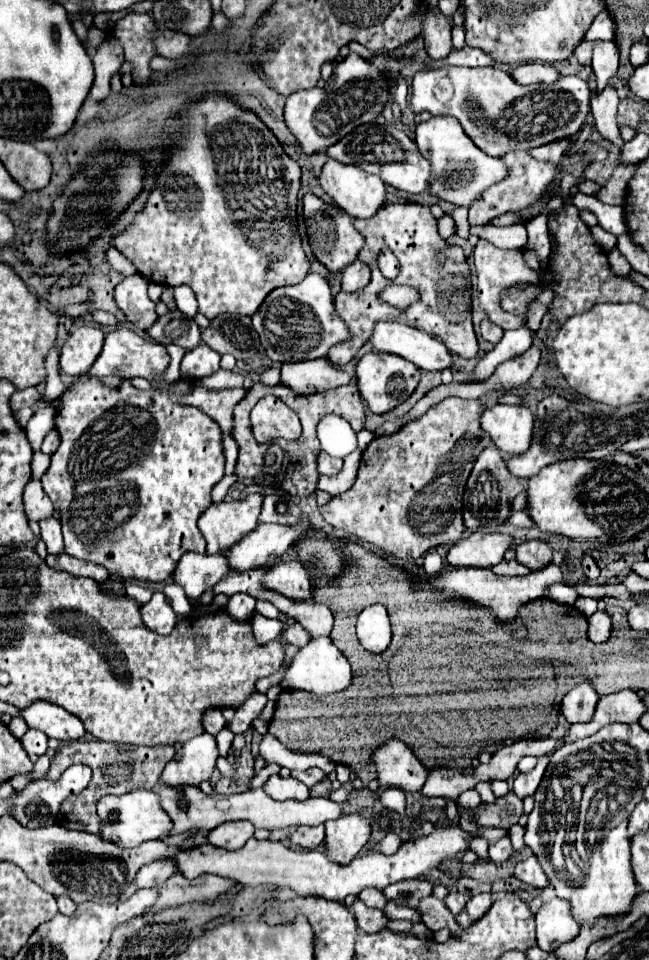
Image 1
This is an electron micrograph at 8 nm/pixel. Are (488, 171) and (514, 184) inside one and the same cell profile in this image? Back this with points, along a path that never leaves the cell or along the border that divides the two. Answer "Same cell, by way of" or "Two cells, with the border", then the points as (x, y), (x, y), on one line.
Two cells, with the border (469, 208), (485, 189), (499, 184), (502, 180), (505, 180), (505, 177), (509, 176), (508, 165), (501, 157)

